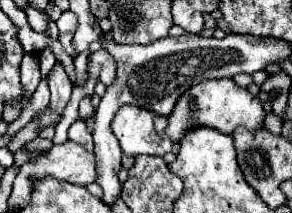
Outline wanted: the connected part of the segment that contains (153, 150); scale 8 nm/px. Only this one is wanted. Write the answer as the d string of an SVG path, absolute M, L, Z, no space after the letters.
M122 105L110 127L124 155L166 155L172 149L172 141L164 133L166 119L148 109Z

